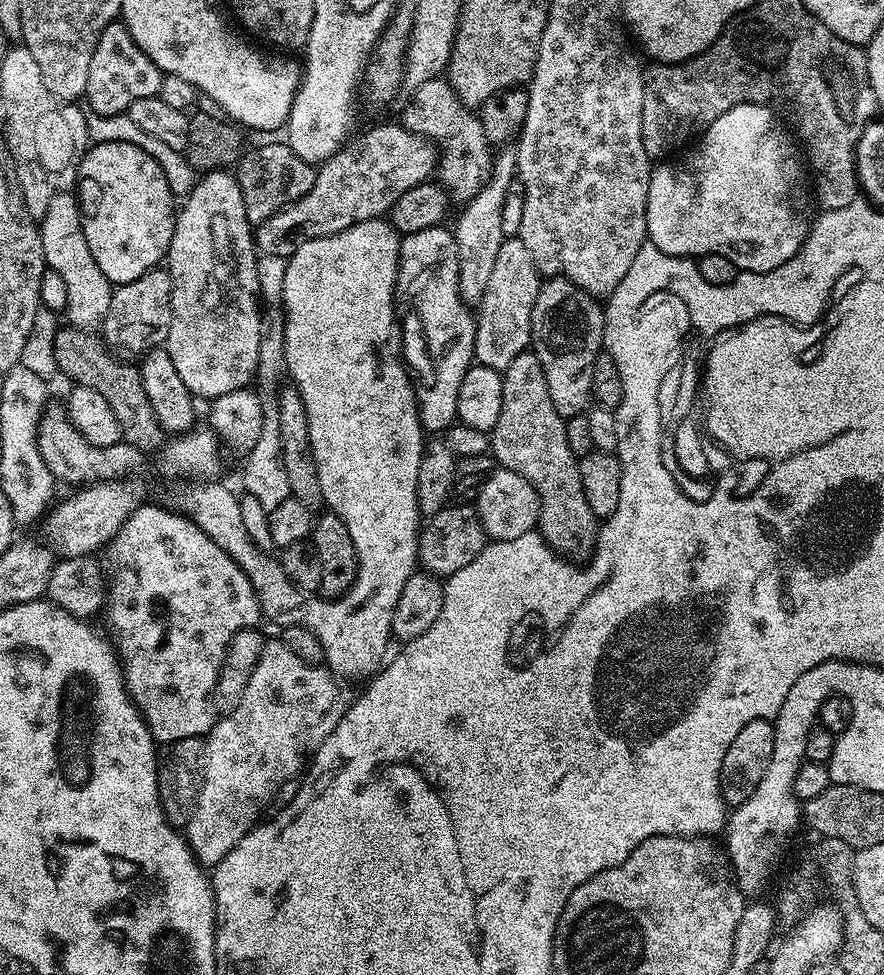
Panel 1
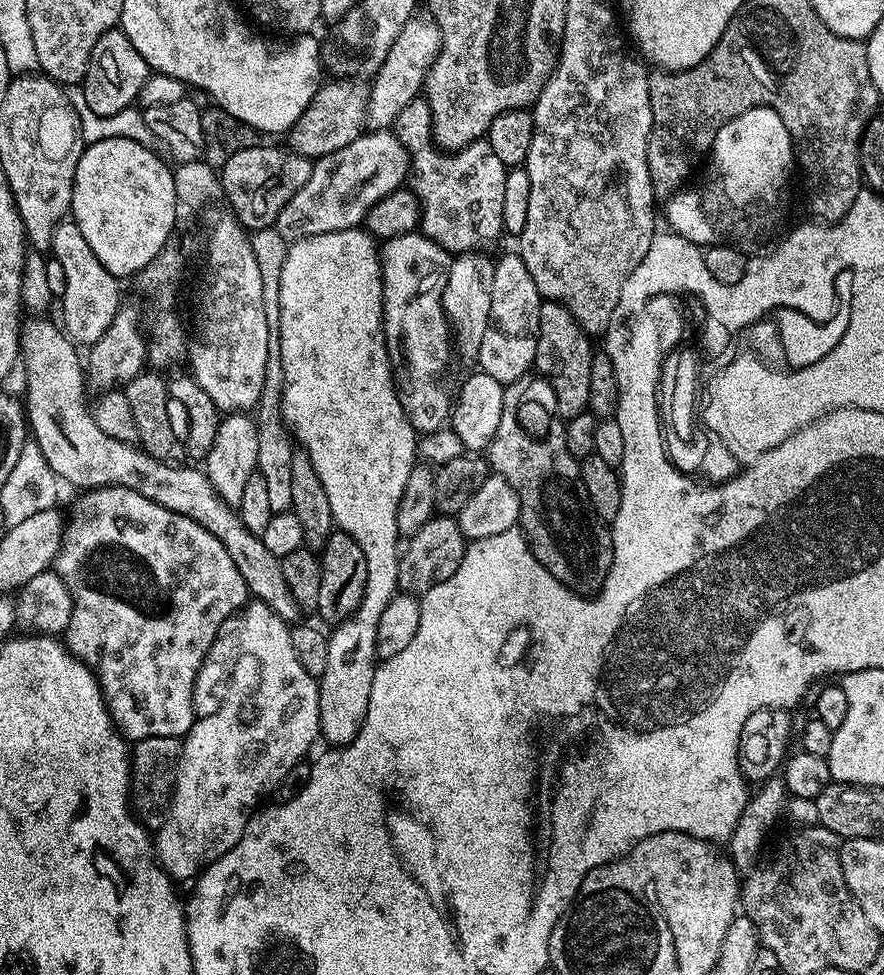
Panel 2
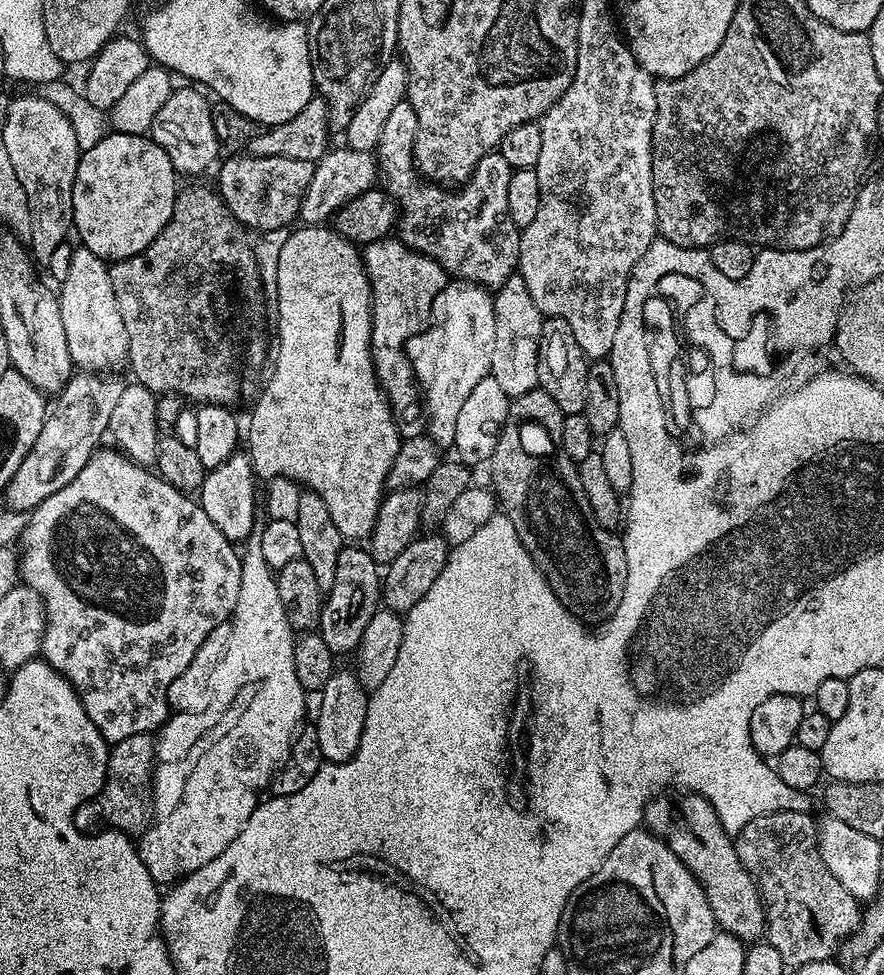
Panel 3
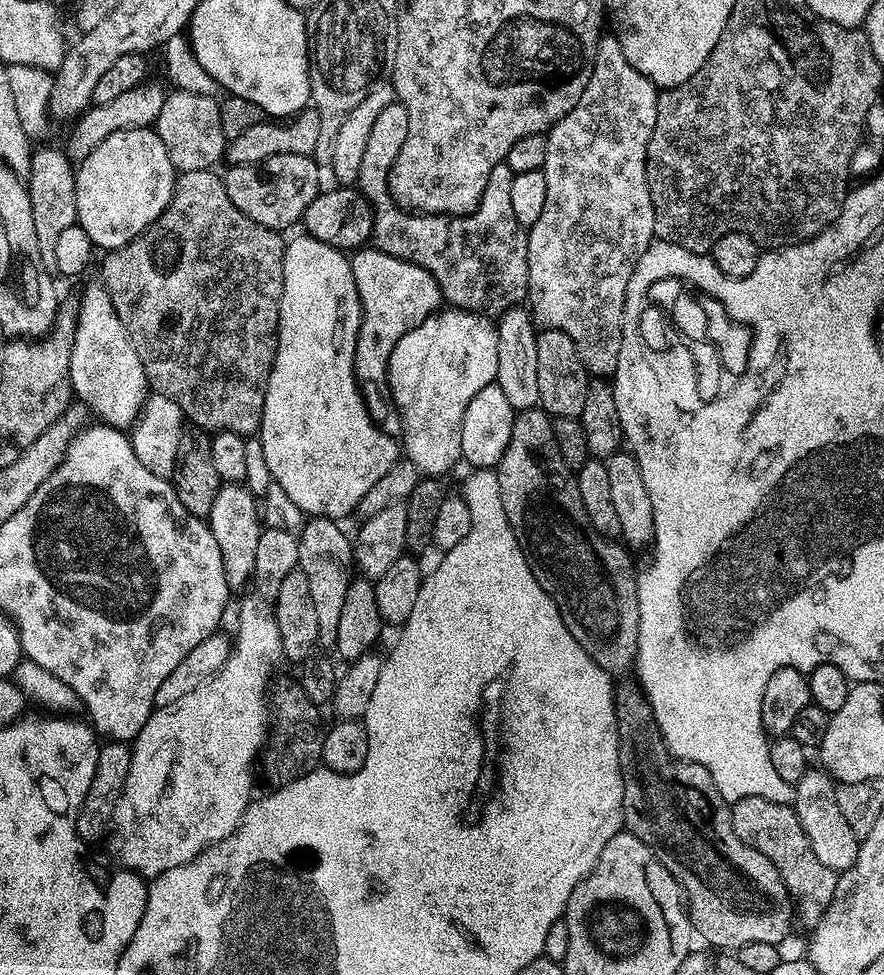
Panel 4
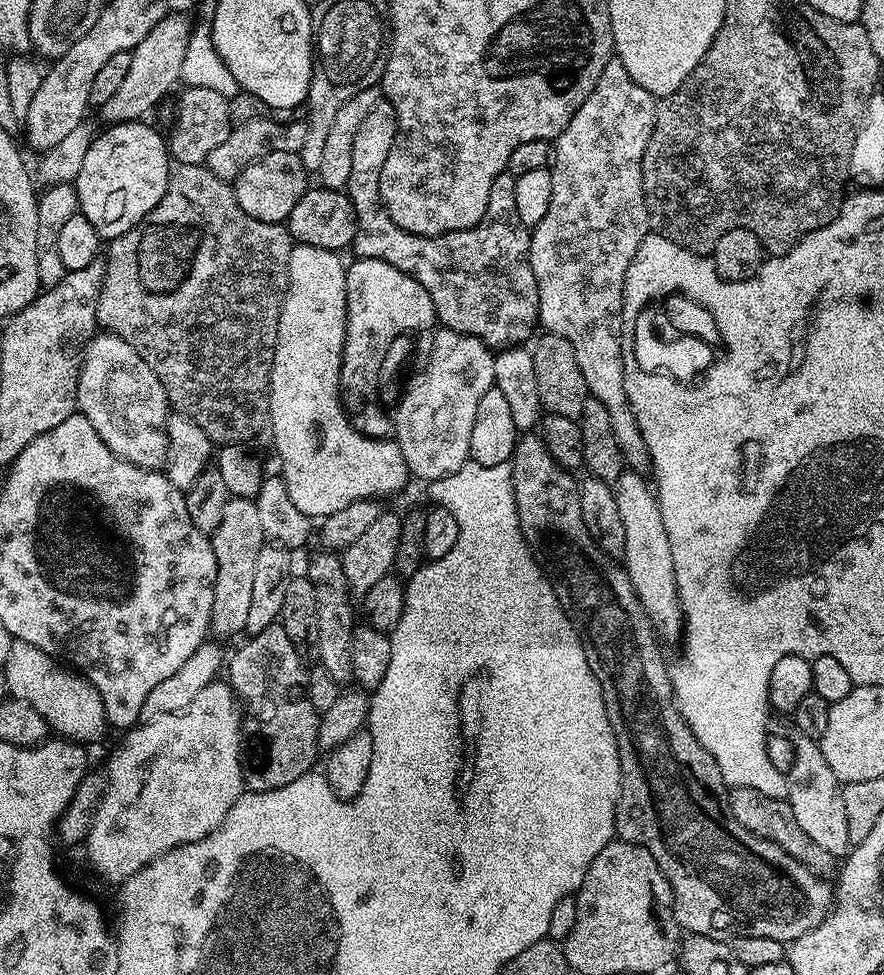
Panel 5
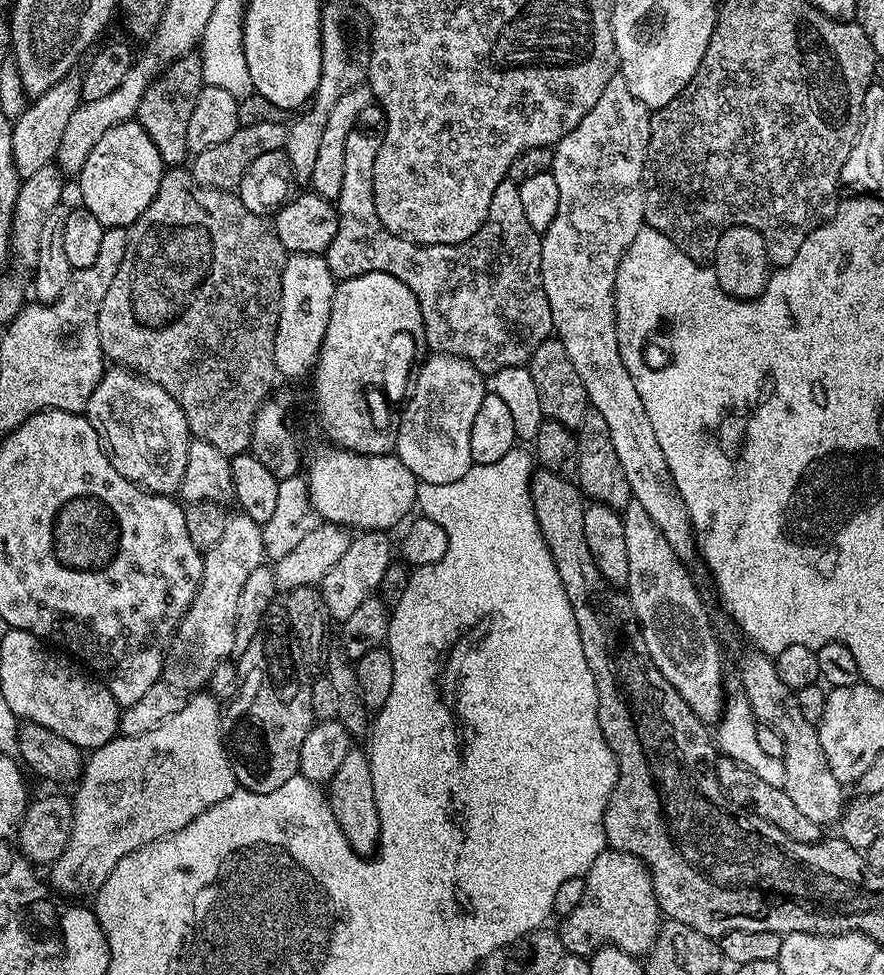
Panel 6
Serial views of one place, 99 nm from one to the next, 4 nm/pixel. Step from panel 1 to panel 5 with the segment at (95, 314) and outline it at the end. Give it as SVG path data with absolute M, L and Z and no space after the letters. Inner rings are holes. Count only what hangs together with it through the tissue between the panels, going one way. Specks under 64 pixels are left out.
M97 334L84 349L84 362L80 365L76 407L79 415L86 417L90 426L98 430L98 438L118 458L139 468L160 470L168 463L168 433L166 425L170 415L168 395L154 370L122 338L111 334Z

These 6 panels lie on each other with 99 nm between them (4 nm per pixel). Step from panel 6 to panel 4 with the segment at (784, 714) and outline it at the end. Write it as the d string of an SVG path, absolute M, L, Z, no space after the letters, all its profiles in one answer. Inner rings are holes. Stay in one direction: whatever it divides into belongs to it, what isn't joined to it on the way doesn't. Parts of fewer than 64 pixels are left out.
M809 770L794 785L796 790L794 807L798 814L798 822L802 822L802 830L806 830L806 838L810 838L810 846L814 846L814 855L825 866L830 866L830 870L839 874L855 862L860 849L860 840L854 834L854 830L846 826L846 818L842 815L842 809L838 807L836 786L837 781L827 772Z

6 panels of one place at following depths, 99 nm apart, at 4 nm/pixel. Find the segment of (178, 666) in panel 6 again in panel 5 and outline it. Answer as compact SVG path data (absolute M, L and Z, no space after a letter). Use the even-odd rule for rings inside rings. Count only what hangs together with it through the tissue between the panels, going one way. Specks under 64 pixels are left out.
M229 499L226 514L222 514L222 522L218 530L211 533L210 539L216 559L216 585L210 628L213 633L228 636L250 620L254 594L254 562L258 562L260 549L266 544L255 500Z

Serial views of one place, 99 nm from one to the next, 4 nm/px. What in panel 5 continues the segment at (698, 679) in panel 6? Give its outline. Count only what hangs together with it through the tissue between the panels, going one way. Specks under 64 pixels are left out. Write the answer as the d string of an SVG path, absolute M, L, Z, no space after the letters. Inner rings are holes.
M626 470L614 485L622 531L626 534L622 563L657 637L661 641L679 641L684 635L684 611L680 609L680 591L674 576L674 554L662 522L659 499L640 476L639 471Z

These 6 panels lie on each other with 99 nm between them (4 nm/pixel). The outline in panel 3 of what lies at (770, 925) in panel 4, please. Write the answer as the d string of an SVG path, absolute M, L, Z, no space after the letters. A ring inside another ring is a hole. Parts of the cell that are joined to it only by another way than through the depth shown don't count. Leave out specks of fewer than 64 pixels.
M684 794L676 808L668 808L661 798L656 798L644 810L643 827L660 839L694 874L704 887L710 910L716 919L717 929L729 932L745 942L756 942L765 935L764 902L756 880L738 858L733 837L722 826L714 806L699 794Z

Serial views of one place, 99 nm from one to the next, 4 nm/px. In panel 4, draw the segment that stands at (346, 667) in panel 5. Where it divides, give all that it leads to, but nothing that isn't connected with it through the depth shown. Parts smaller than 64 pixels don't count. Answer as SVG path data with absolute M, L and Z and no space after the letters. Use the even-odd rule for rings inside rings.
M313 516L305 519L304 528L298 533L298 570L310 581L310 595L318 613L320 644L324 646L335 645L346 590L354 579L354 544L340 526L326 516Z

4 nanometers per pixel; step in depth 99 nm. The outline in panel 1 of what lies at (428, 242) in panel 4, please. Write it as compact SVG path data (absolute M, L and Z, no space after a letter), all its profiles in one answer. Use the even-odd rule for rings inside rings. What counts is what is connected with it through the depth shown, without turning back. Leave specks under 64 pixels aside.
M444 78L422 82L407 99L402 117L404 127L425 136L439 149L438 182L448 191L449 201L457 206L469 204L492 177L494 148L482 131L479 115L464 105Z

